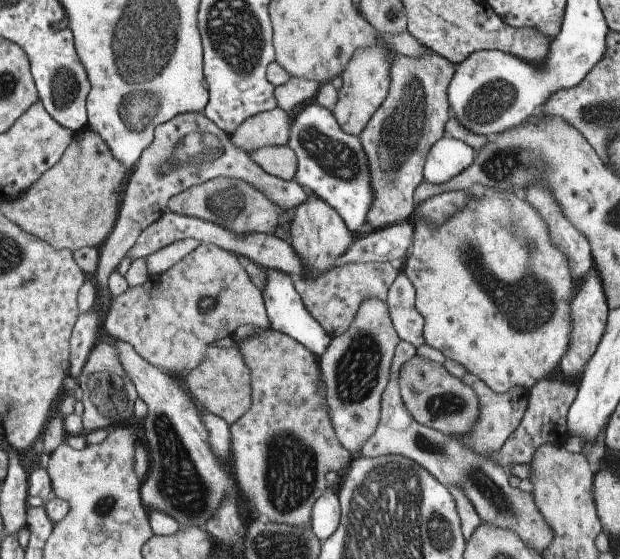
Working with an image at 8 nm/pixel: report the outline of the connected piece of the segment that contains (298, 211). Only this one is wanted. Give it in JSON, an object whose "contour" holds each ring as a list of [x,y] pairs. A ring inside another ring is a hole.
{"contour":[[[314,193],[307,196],[308,199],[295,209],[290,237],[292,237],[291,245],[294,247],[294,251],[298,253],[302,263],[306,263],[306,271],[302,278],[314,279],[334,267],[336,259],[344,251],[348,251],[348,247],[354,242],[354,235],[348,231],[342,217],[330,203],[326,203]]]}

